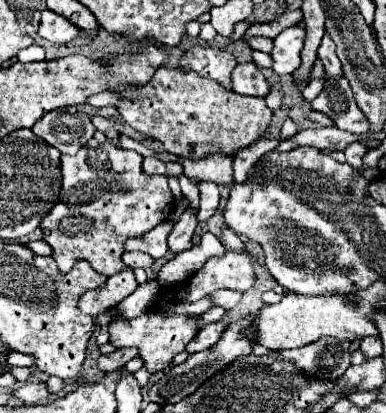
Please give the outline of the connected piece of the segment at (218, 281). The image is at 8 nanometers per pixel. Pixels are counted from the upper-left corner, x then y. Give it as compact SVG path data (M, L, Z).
M227 252L223 258L211 258L207 264L187 280L187 302L209 296L215 290L227 288L245 292L253 286L255 272L251 254Z

